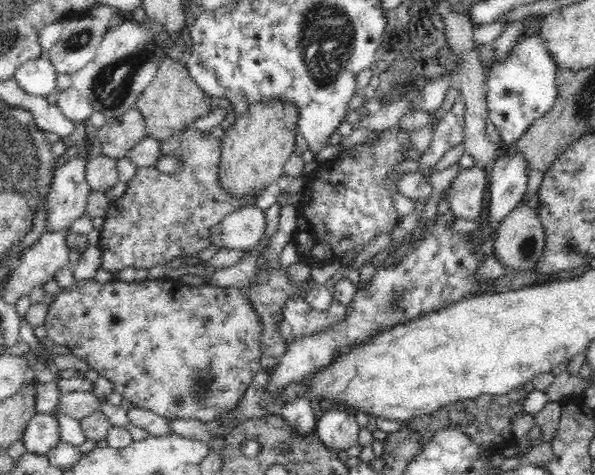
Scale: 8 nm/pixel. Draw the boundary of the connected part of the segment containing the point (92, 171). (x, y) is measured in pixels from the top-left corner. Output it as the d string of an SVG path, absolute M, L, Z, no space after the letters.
M94 153L87 166L85 166L85 178L92 190L107 192L119 181L117 160L101 153Z

